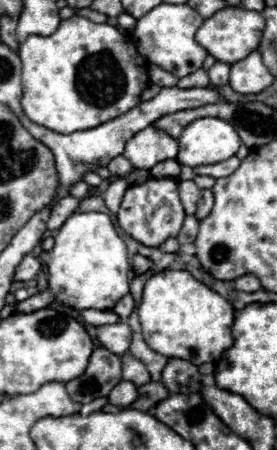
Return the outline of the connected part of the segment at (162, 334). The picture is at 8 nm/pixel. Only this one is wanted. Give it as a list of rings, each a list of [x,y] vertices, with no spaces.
[[[164,270],[152,276],[144,286],[138,316],[146,344],[168,358],[182,358],[200,366],[204,362],[214,362],[234,344],[230,330],[234,308],[186,270]]]

